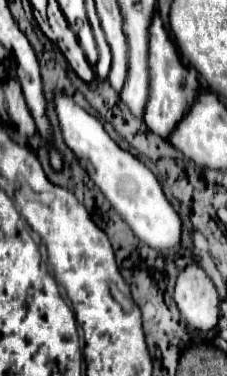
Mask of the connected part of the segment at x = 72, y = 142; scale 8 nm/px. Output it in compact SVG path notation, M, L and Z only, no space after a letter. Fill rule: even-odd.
M56 93L56 113L60 119L66 145L76 153L80 165L88 171L90 179L106 195L106 199L116 209L116 213L130 225L134 235L158 253L178 249L182 245L182 219L166 199L156 175L132 153L120 149L116 141L112 141L112 137L106 133L98 117L78 107L64 93ZM140 173L144 173L144 177L134 177Z

